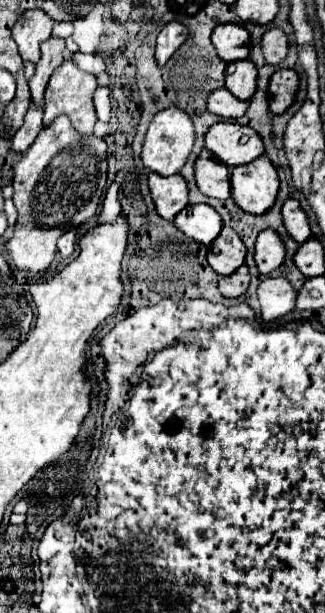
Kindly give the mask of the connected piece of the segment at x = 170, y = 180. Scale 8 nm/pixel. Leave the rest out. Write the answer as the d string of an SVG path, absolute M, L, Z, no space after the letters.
M150 173L148 185L156 203L156 211L162 219L172 221L178 215L178 211L182 211L188 205L188 185L182 175L162 177L158 173Z

